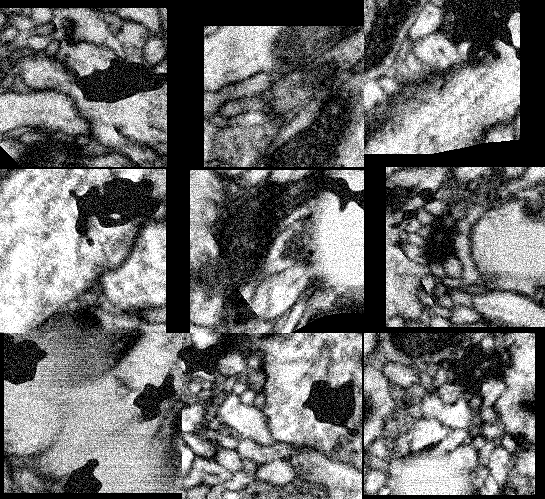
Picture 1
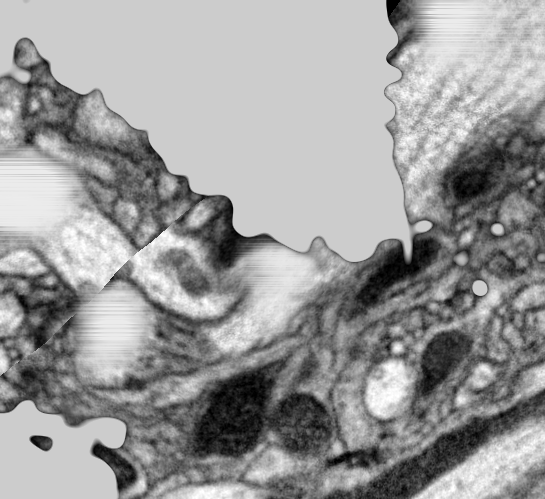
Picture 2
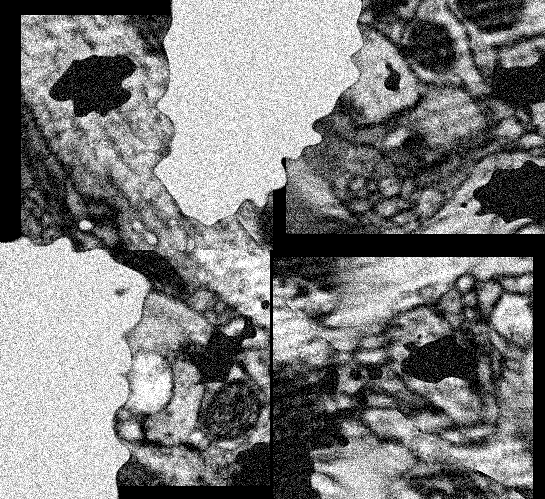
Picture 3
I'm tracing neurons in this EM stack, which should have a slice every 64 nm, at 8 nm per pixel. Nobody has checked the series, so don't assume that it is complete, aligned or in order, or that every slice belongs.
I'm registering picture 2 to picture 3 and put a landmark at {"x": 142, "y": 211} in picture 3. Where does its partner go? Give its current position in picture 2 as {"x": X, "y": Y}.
{"x": 434, "y": 180}

